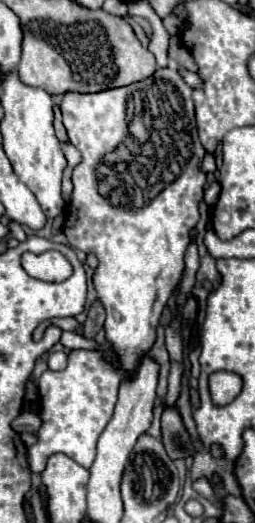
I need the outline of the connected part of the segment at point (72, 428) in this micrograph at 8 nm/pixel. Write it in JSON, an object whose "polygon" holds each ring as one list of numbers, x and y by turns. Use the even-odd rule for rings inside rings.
{"polygon":[[74,349,68,355,68,367,62,371,44,371,40,385,42,399,42,427,38,431,38,443,28,449,28,463,33,473,41,473,46,459,54,453,66,453,84,469,90,469,96,459,96,441,112,417,120,375,112,371,108,363,108,351,84,351]]}

